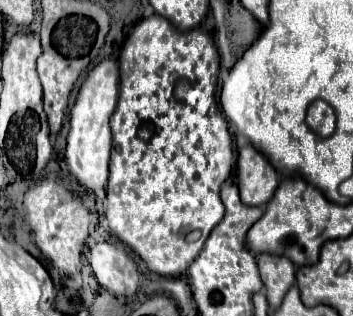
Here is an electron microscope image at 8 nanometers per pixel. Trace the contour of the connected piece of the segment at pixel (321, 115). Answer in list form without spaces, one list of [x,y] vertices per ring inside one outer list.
[[[324,100],[312,102],[310,108],[308,108],[308,114],[306,114],[306,124],[320,138],[332,136],[334,130],[336,130],[336,114],[334,114],[334,108],[328,102],[324,102]]]

